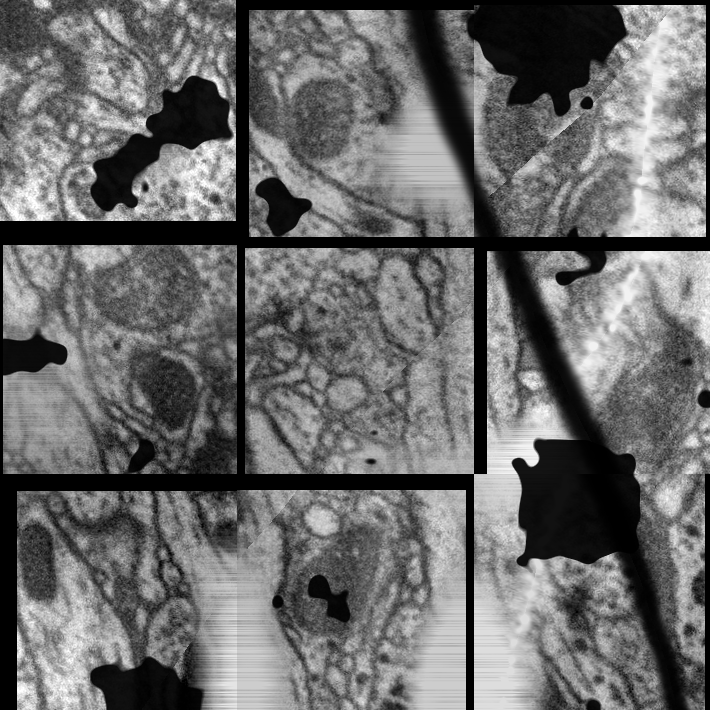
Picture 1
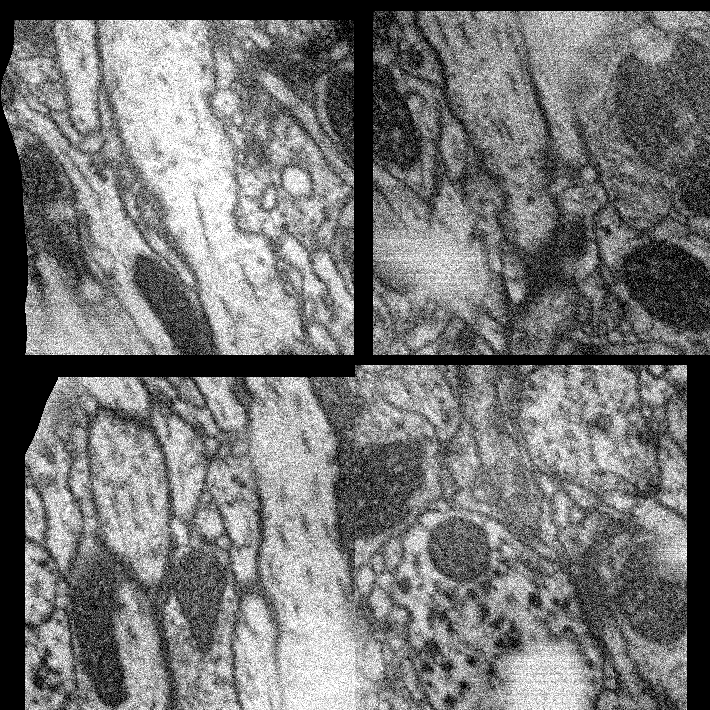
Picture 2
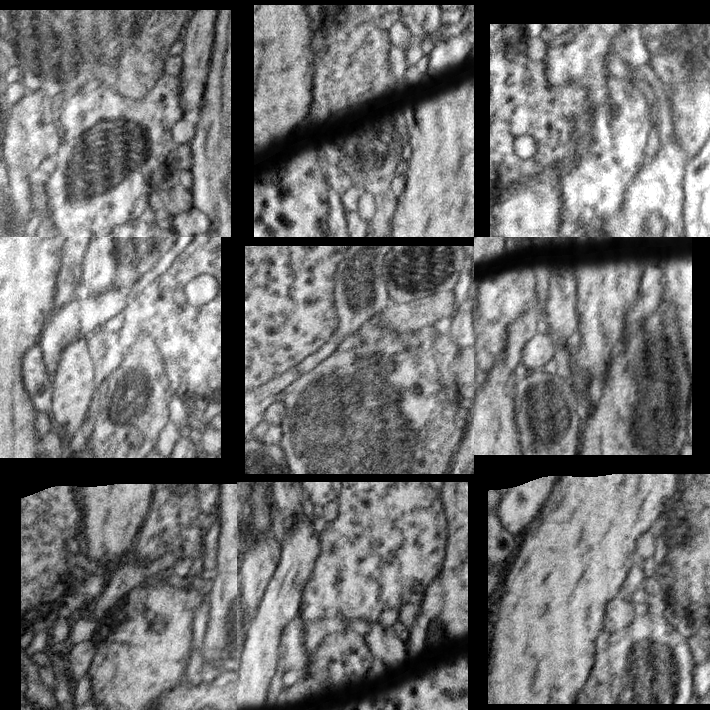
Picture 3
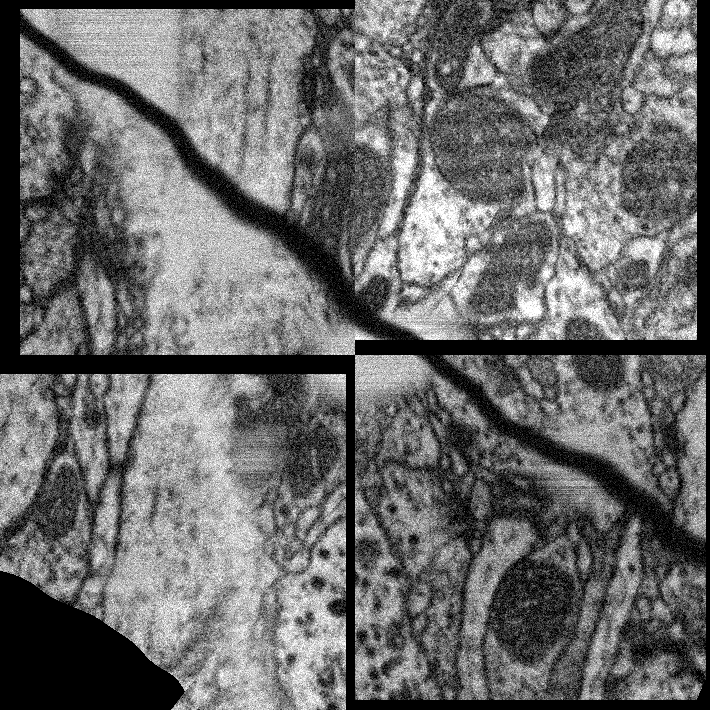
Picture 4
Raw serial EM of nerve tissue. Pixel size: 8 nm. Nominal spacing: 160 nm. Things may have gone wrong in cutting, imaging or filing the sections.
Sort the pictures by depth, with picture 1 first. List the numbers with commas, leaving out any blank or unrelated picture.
1, 3, 2, 4

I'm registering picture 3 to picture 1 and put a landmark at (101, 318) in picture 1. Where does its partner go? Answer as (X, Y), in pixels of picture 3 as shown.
(630, 209)

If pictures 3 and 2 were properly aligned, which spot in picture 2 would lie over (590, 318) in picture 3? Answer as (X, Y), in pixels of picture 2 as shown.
(155, 498)

